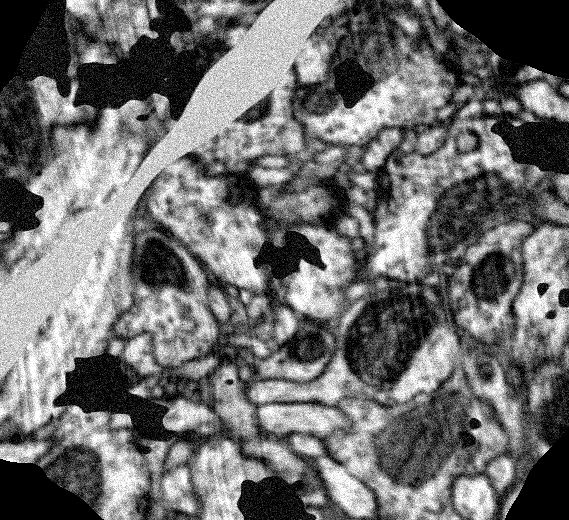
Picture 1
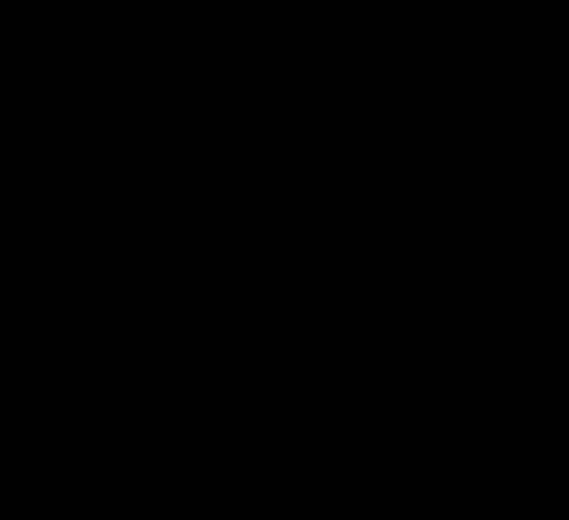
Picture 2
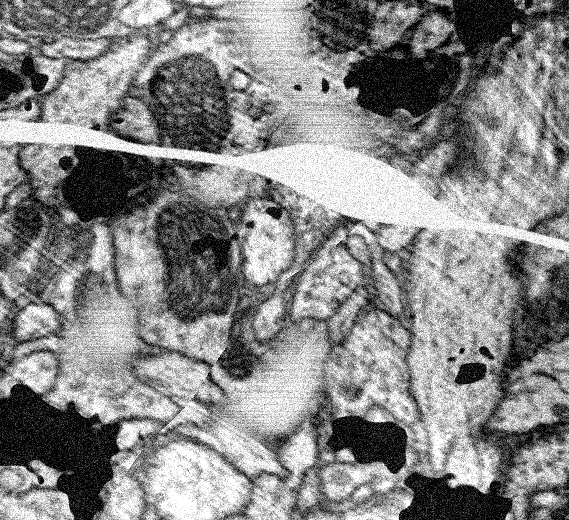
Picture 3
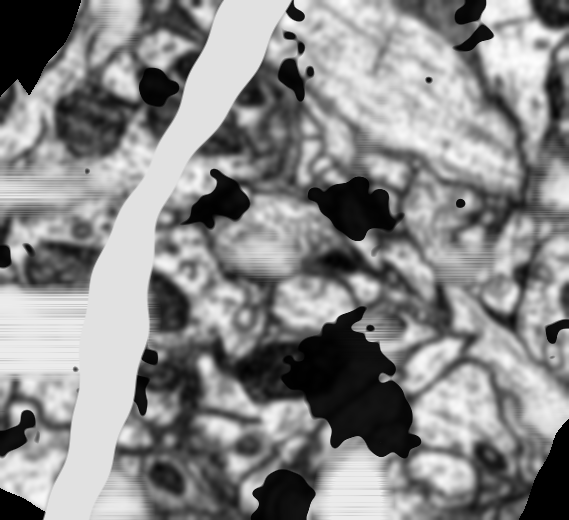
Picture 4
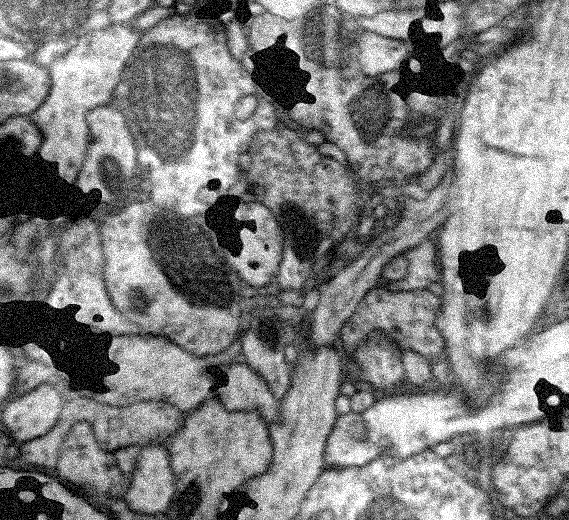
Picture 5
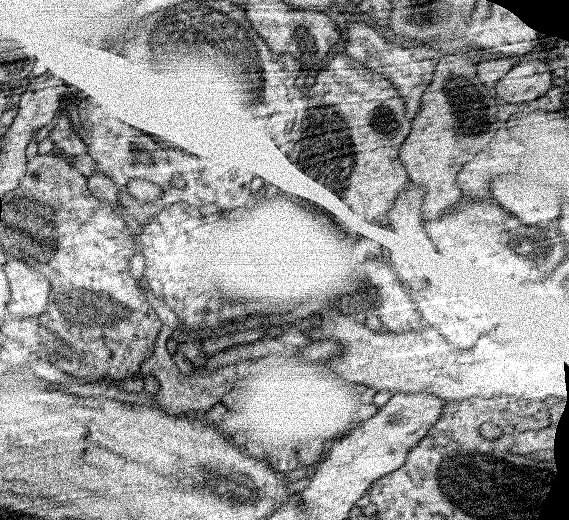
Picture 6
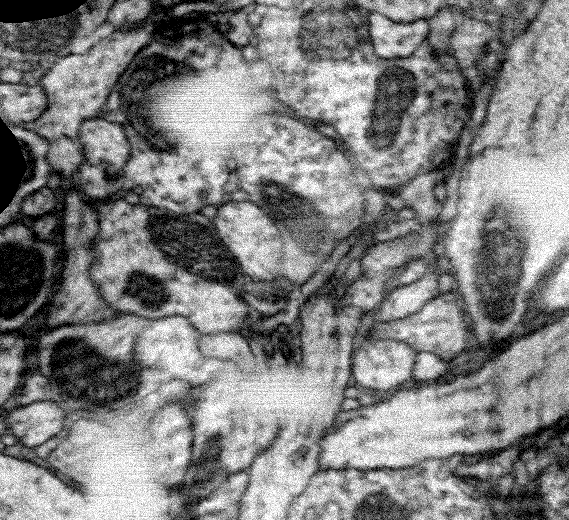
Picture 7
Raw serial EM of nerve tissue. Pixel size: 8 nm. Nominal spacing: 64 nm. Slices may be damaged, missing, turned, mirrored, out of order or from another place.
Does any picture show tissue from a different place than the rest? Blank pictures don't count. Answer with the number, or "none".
none

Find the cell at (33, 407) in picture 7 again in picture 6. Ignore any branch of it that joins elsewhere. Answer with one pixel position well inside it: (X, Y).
(529, 82)

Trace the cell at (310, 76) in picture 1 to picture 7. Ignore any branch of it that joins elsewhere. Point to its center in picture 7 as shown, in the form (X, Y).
(394, 40)

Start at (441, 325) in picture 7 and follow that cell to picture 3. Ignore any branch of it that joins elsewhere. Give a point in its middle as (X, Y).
(375, 364)

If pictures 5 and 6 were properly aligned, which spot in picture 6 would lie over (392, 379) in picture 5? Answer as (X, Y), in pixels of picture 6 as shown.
(337, 432)

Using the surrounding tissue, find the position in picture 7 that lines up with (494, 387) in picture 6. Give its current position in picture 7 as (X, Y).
(291, 495)

